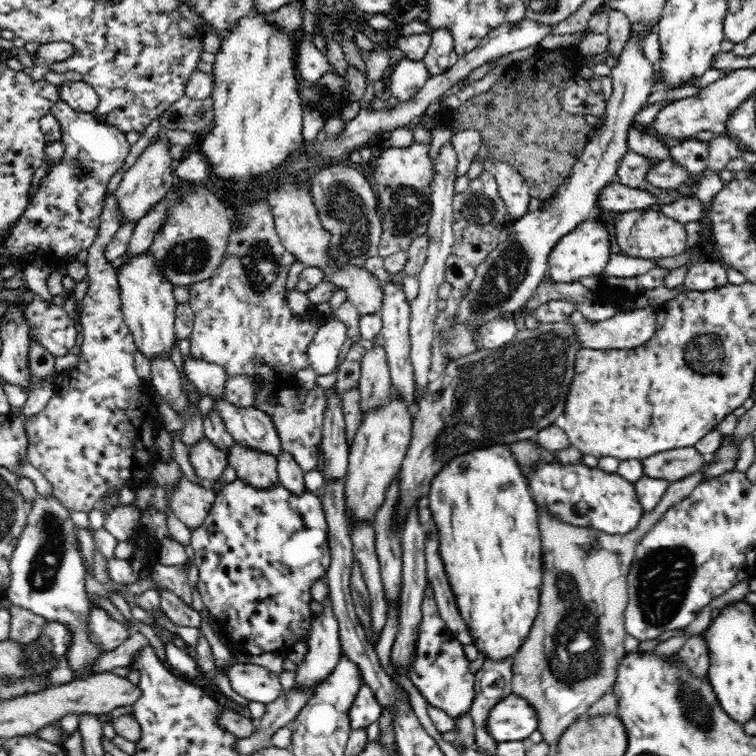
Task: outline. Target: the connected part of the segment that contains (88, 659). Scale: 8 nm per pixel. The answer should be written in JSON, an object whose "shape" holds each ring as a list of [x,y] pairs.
{"shape":[[[37,495],[29,505],[29,513],[27,516],[27,524],[18,538],[18,542],[12,552],[9,562],[11,580],[7,586],[6,596],[12,605],[28,609],[47,621],[56,621],[62,623],[68,630],[72,630],[72,647],[70,652],[66,654],[65,664],[76,673],[75,680],[86,679],[96,674],[89,668],[101,655],[105,654],[105,650],[101,650],[101,646],[91,642],[88,627],[88,614],[90,614],[91,603],[84,587],[84,573],[81,548],[78,541],[78,535],[74,523],[70,520],[71,511],[68,510],[55,496],[50,495],[48,498],[42,498]]]}

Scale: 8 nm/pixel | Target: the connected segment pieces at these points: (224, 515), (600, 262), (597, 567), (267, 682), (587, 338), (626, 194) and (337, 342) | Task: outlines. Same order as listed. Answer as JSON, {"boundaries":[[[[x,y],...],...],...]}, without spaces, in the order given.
{"boundaries":[[[[238,477],[230,483],[226,483],[216,493],[214,504],[208,510],[204,522],[198,528],[191,530],[190,545],[194,551],[194,559],[191,561],[196,565],[199,572],[197,588],[201,594],[204,606],[217,621],[221,635],[228,638],[228,645],[231,650],[253,656],[262,656],[262,654],[268,653],[278,653],[281,656],[286,656],[296,643],[302,641],[304,636],[310,634],[314,616],[314,612],[312,612],[309,605],[313,600],[312,595],[310,595],[310,586],[315,580],[324,578],[331,561],[328,525],[325,519],[322,499],[320,499],[318,494],[308,489],[306,492],[302,492],[302,494],[291,494],[279,482],[276,482],[270,488],[255,488],[255,486],[244,482]]],[[[593,218],[582,222],[578,224],[578,228],[574,228],[574,231],[562,236],[553,248],[548,259],[547,279],[552,282],[572,284],[572,282],[580,282],[580,278],[586,276],[598,276],[605,269],[610,254],[614,251],[610,231],[601,219]]],[[[697,470],[679,481],[669,483],[668,490],[658,506],[641,516],[638,526],[624,535],[610,535],[592,527],[574,526],[550,516],[544,508],[539,509],[538,528],[542,547],[542,586],[538,614],[526,643],[519,648],[513,662],[512,689],[524,698],[538,715],[538,730],[556,752],[559,736],[578,718],[609,693],[616,680],[616,672],[625,656],[626,630],[624,609],[628,602],[627,576],[634,558],[638,541],[673,504],[684,500],[701,483],[702,470]]],[[[234,663],[229,668],[228,678],[234,693],[250,702],[268,705],[283,692],[279,676],[258,664]]],[[[648,305],[642,309],[629,310],[622,313],[616,313],[611,318],[602,321],[591,321],[575,310],[569,316],[569,324],[573,326],[575,337],[584,348],[591,348],[594,350],[608,350],[608,349],[630,349],[642,346],[648,342],[656,328],[656,307]]],[[[615,180],[599,193],[599,196],[596,197],[596,205],[601,207],[602,212],[620,214],[656,208],[658,199],[646,190],[628,187]]],[[[335,318],[321,325],[312,342],[308,344],[308,363],[320,376],[334,374],[338,368],[338,356],[346,342],[348,328],[344,322]]]]}

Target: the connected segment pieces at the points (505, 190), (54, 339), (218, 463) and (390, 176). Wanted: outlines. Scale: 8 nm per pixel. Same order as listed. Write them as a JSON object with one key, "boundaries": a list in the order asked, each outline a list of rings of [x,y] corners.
{"boundaries":[[[[496,161],[493,164],[493,170],[498,193],[504,201],[506,211],[516,222],[529,213],[528,202],[531,199],[529,187],[526,185],[524,177],[508,164]]],[[[39,299],[32,300],[29,304],[18,304],[16,307],[20,307],[24,313],[24,319],[30,327],[30,338],[38,341],[55,357],[66,356],[68,350],[79,343],[80,334],[74,327],[74,320],[70,319],[69,313],[63,307]]],[[[202,436],[202,440],[190,448],[189,461],[200,479],[208,480],[212,484],[218,482],[222,472],[228,466],[228,455],[218,446],[214,446],[209,438]]],[[[416,141],[406,149],[383,145],[378,158],[374,181],[378,194],[379,209],[382,211],[382,234],[378,254],[386,258],[396,252],[407,250],[414,238],[427,234],[432,215],[433,162],[429,156],[430,145],[420,145]]]]}

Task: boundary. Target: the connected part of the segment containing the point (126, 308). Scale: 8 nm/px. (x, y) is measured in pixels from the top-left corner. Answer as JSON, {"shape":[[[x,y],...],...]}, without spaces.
{"shape":[[[149,251],[138,256],[126,258],[124,264],[117,269],[117,278],[121,289],[121,311],[123,319],[132,333],[135,347],[149,360],[158,356],[169,356],[176,342],[175,310],[176,300],[174,286],[166,281],[166,277],[155,265],[154,255]]]}

